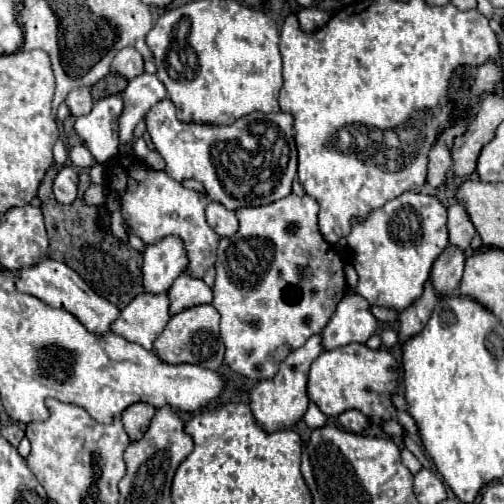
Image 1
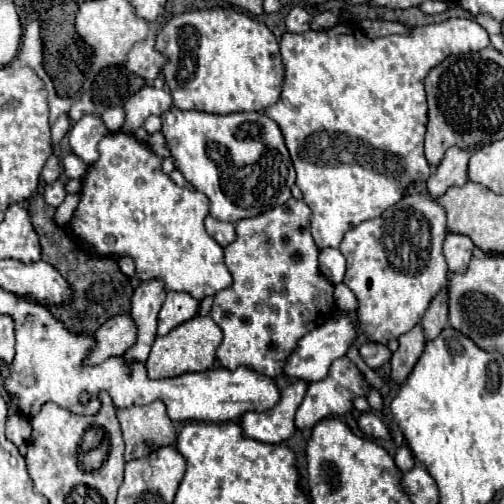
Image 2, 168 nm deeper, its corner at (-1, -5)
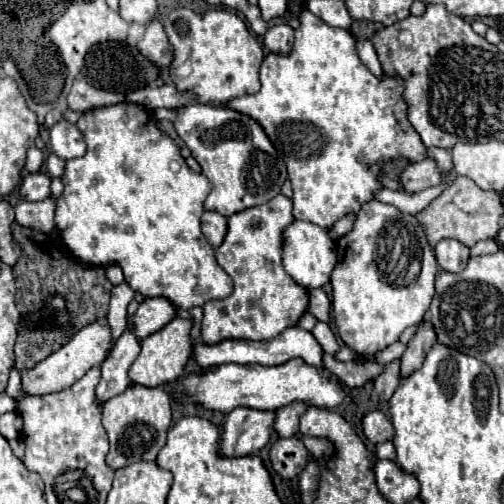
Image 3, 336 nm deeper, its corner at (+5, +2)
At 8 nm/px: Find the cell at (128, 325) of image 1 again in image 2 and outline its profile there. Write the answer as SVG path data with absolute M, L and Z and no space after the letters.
M130 315L108 319L96 333L92 351L88 351L84 365L100 365L110 357L122 355L136 341L136 325Z

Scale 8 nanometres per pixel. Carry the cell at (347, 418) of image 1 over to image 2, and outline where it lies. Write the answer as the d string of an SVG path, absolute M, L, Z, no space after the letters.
M364 413L360 419L358 419L358 427L364 435L372 437L372 439L388 439L390 433L388 433L388 427L382 423L380 417L376 417L374 413Z

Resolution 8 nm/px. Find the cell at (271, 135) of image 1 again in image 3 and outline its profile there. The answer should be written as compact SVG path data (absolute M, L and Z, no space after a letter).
M198 102L186 104L178 110L156 108L154 118L166 118L174 124L178 136L200 164L202 174L210 180L212 192L204 202L206 210L214 210L228 218L246 208L266 204L280 194L280 188L288 178L286 164L278 158L276 148L254 118L226 106L210 106Z

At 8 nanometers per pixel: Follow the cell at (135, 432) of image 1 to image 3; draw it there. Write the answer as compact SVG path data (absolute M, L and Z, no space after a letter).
M130 384L126 392L110 398L104 404L102 424L110 438L110 452L106 462L112 470L118 470L126 464L134 464L138 460L154 460L162 446L166 444L166 432L170 428L170 398L162 386L146 388L140 384Z

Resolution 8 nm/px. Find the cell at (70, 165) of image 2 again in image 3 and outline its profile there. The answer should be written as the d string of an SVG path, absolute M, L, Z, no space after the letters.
M50 154L48 160L46 160L46 170L48 170L48 176L62 176L64 172L64 166L66 166L66 160L58 158L56 154Z

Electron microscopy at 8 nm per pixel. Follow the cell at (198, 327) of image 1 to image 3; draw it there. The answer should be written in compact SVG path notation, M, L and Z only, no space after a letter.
M176 316L162 330L146 336L142 340L142 352L140 352L140 356L136 358L136 362L130 368L132 382L154 388L154 386L162 386L166 382L176 380L184 372L184 368L186 368L186 364L188 364L188 360L190 360L190 356L194 352L194 340L190 336L190 330L192 330L192 318Z

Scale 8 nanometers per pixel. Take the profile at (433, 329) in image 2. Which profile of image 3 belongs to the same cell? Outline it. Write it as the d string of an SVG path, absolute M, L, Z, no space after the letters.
M424 320L416 334L412 336L412 340L406 344L406 352L402 354L402 360L400 360L400 370L402 370L402 376L408 376L410 372L418 370L426 358L426 352L432 348L432 344L436 342L436 332L434 332L434 326L430 320Z

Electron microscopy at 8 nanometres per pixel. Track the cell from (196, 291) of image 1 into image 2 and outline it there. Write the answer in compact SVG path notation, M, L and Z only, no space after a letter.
M170 291L162 303L162 309L158 313L158 335L170 333L180 323L196 317L200 303L192 299L188 293L174 293Z

